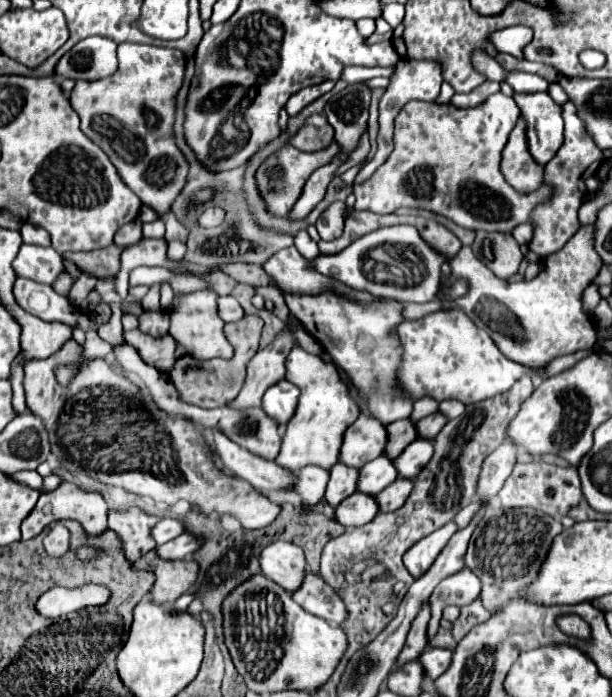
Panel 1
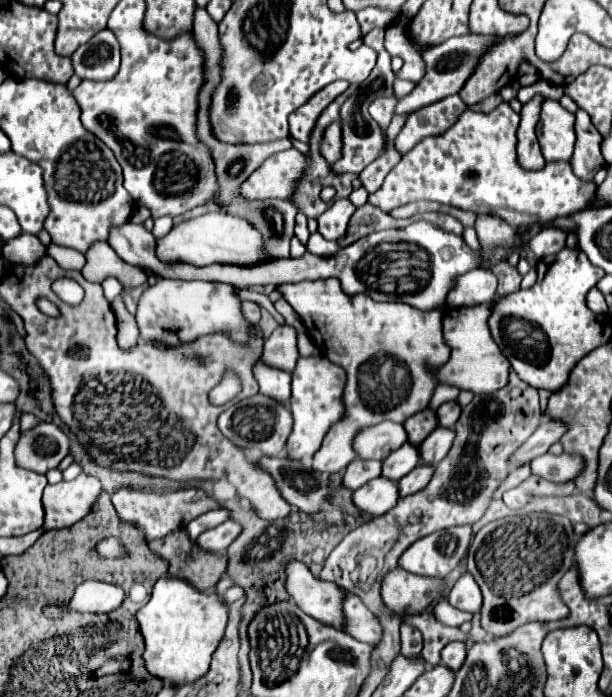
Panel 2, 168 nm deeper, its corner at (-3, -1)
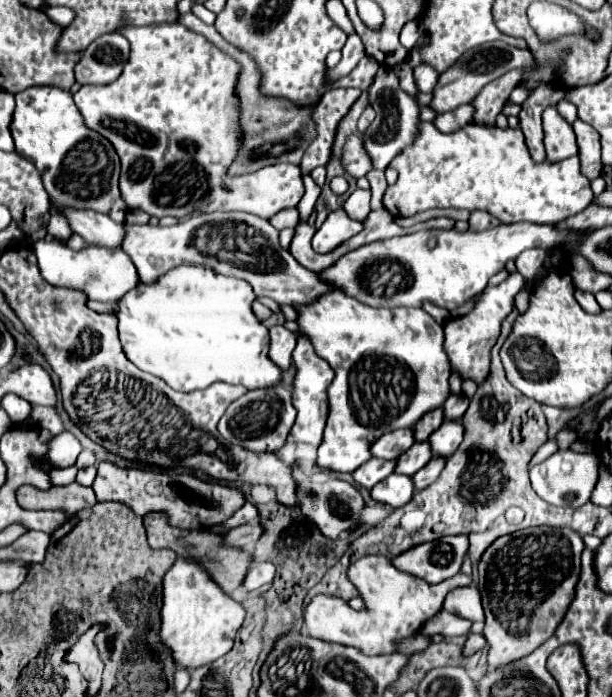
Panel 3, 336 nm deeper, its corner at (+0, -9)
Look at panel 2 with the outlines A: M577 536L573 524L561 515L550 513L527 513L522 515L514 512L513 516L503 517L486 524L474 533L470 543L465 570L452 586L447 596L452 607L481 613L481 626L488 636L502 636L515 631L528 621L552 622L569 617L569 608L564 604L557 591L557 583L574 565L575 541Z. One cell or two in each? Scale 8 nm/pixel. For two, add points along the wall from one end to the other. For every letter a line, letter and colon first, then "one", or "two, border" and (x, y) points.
A: two, border (464, 570), (475, 581), (481, 592), (480, 611)

